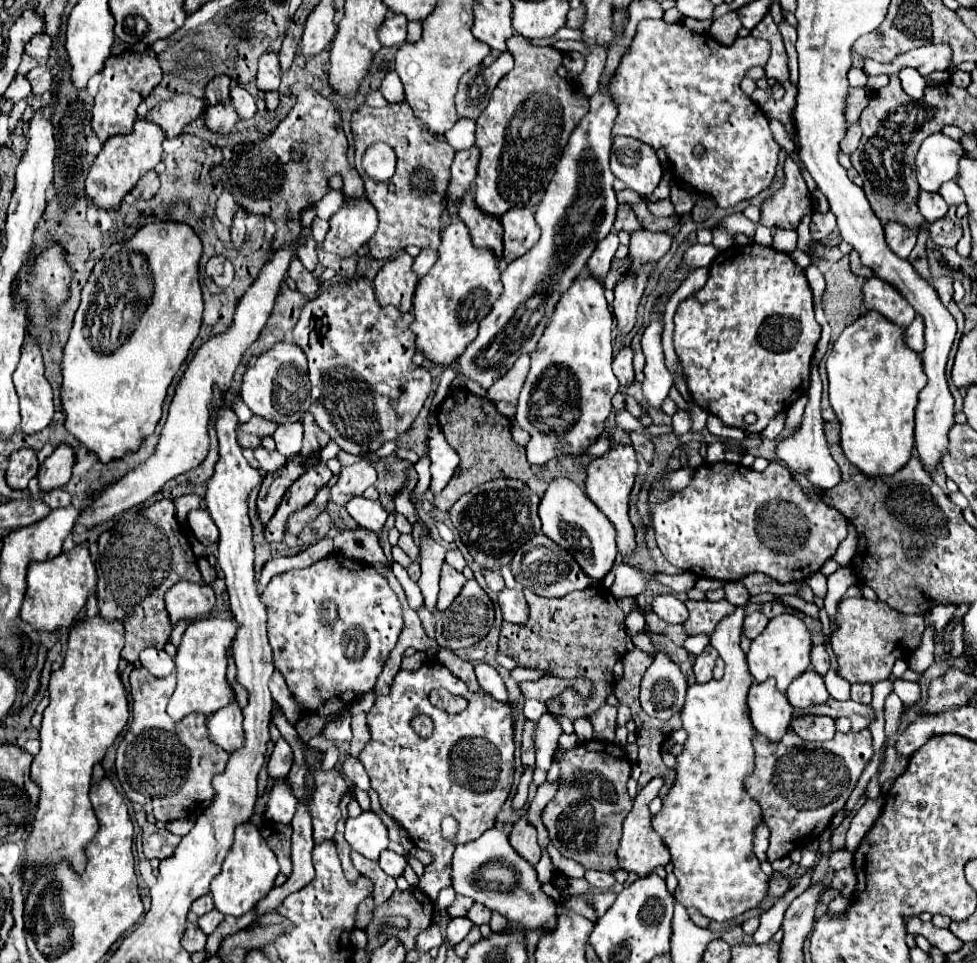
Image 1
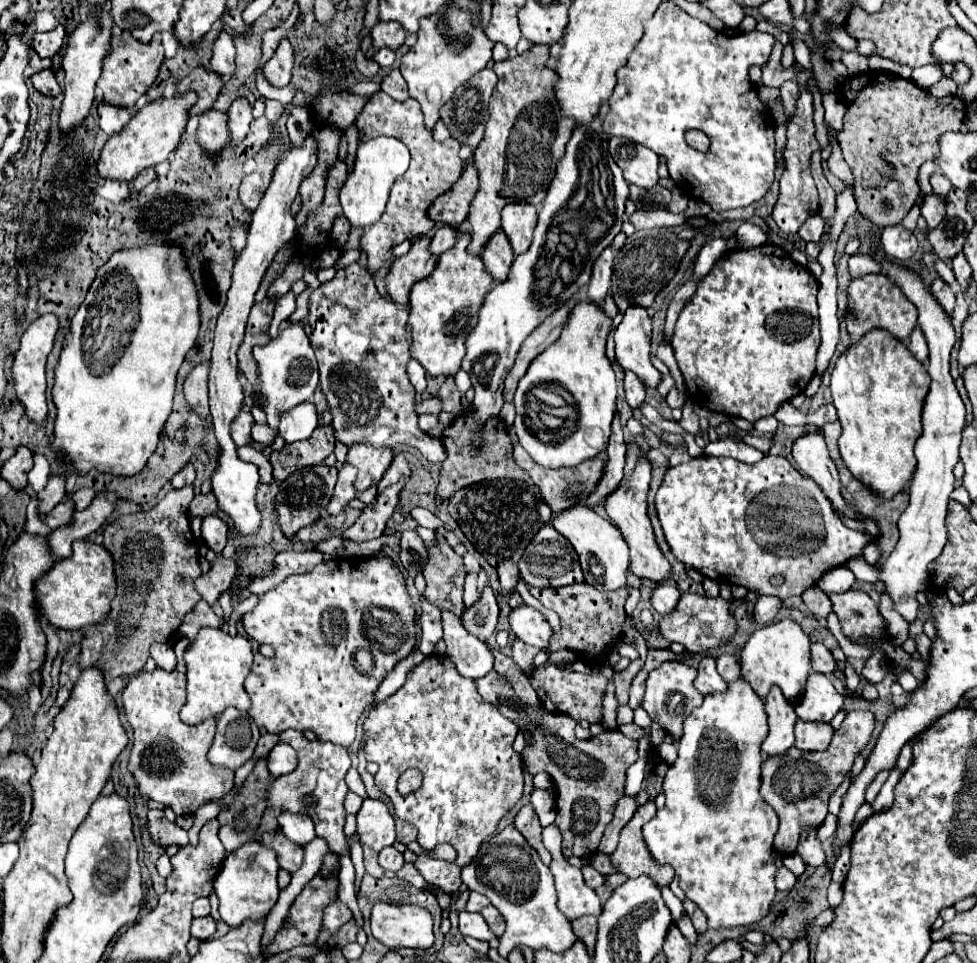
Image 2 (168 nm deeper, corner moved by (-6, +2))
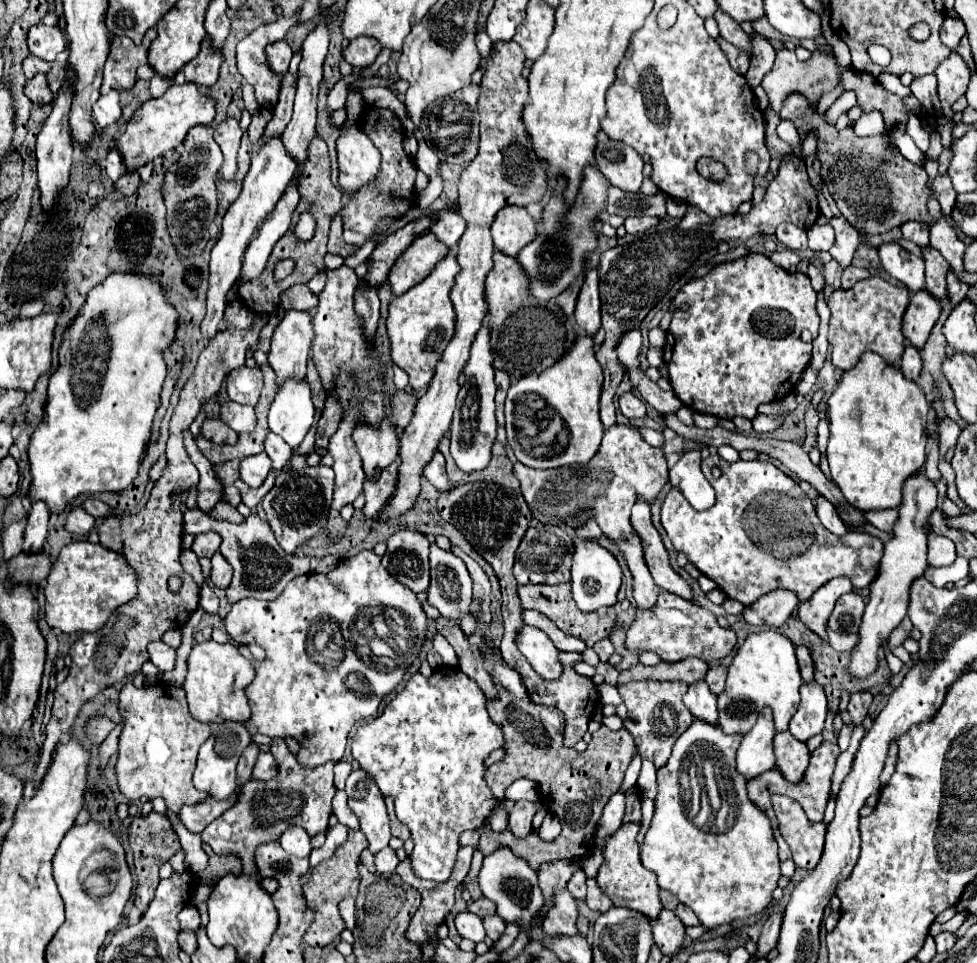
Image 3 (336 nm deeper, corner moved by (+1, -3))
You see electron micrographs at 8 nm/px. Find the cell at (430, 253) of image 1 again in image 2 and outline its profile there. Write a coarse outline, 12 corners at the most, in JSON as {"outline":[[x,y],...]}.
{"outline":[[443,225],[435,231],[431,253],[441,255],[457,241],[457,227]]}

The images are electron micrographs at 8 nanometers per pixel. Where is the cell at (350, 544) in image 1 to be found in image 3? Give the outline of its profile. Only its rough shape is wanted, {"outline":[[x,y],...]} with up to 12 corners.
{"outline":[[398,464],[364,484],[362,514],[376,520],[394,496]]}

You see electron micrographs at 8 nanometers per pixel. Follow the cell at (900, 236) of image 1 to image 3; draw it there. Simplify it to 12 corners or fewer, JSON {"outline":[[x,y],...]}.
{"outline":[[898,242],[878,246],[884,270],[912,292],[924,288],[924,260]]}

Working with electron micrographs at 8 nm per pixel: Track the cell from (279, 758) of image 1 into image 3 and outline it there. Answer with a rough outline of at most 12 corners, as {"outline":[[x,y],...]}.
{"outline":[[260,752],[254,772],[256,780],[278,776],[278,762],[270,752]]}

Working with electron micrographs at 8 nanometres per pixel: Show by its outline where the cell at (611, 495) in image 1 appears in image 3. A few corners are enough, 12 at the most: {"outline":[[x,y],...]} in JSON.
{"outline":[[642,498],[630,522],[642,540],[654,582],[692,600],[690,586],[670,566],[662,538]]}

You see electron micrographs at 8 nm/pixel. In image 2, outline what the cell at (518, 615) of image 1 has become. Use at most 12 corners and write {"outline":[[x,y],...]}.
{"outline":[[523,605],[509,615],[511,631],[523,643],[549,647],[547,619]]}

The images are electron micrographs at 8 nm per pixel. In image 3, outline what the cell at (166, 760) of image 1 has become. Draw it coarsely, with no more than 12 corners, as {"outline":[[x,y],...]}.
{"outline":[[166,682],[120,690],[118,786],[178,816],[208,724]]}

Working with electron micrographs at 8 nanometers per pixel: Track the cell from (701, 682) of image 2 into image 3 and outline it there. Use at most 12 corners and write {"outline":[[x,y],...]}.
{"outline":[[706,680],[688,686],[684,706],[700,720],[718,722],[718,696]]}

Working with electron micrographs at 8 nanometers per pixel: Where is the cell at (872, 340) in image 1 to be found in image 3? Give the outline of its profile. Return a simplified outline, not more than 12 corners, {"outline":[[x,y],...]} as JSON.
{"outline":[[864,352],[826,400],[830,474],[900,506],[926,462],[922,358]]}

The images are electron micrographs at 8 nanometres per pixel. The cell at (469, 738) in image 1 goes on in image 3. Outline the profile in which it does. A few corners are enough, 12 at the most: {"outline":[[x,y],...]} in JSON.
{"outline":[[460,668],[414,674],[352,756],[410,828],[412,870],[452,876],[498,800],[504,746]]}

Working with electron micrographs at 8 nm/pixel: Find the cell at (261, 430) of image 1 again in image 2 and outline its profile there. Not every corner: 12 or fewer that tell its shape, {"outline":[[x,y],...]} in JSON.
{"outline":[[241,411],[231,423],[231,439],[237,447],[251,441],[253,417]]}

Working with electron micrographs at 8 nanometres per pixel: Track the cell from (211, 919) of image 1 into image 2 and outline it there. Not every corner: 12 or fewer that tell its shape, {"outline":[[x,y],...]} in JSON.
{"outline":[[211,915],[193,919],[191,935],[205,941],[215,933]]}

